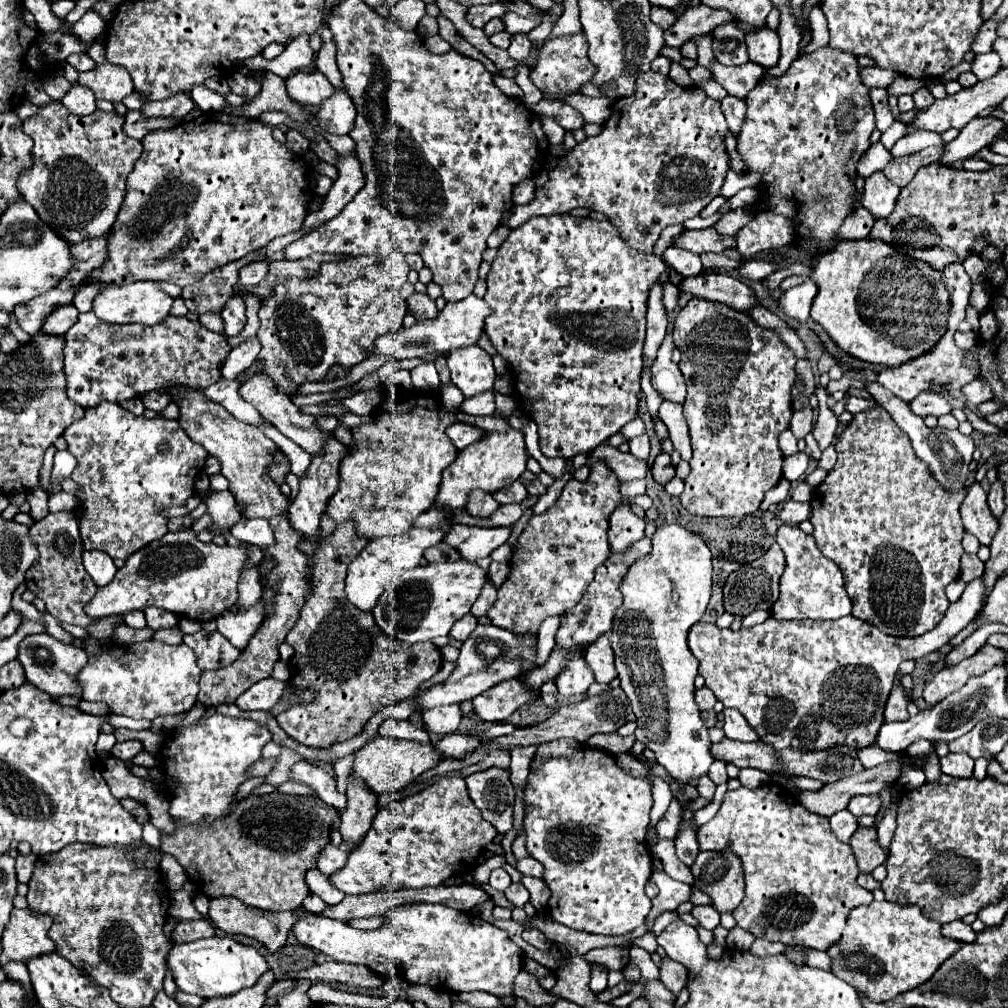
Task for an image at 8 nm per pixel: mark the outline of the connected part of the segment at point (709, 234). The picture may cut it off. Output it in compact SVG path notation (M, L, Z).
M703 228L703 230L683 230L679 236L673 238L671 246L685 248L689 252L701 254L701 252L723 252L725 248L735 246L735 238L721 236L715 228Z

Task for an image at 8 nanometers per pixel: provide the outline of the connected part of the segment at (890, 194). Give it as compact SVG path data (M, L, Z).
M873 172L871 176L867 176L861 206L871 210L871 214L875 218L889 216L893 212L893 206L895 206L897 198L899 198L899 186L893 186L883 176L883 172Z

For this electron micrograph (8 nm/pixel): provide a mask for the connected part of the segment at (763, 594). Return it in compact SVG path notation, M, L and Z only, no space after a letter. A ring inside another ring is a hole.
M773 544L761 558L755 562L743 564L739 570L735 570L723 588L725 594L725 612L745 616L753 610L771 610L775 600L779 598L779 576L785 568L785 555L781 552L779 544Z

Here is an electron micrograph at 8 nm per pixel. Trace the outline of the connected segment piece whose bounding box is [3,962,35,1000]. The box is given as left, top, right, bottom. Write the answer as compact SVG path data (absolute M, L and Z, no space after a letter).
M9 962L9 964L3 966L3 970L5 970L7 978L17 980L17 982L23 982L23 984L27 986L29 998L35 1000L35 994L33 994L33 990L31 990L31 980L29 980L29 970L27 970L27 966L25 966L23 962Z

